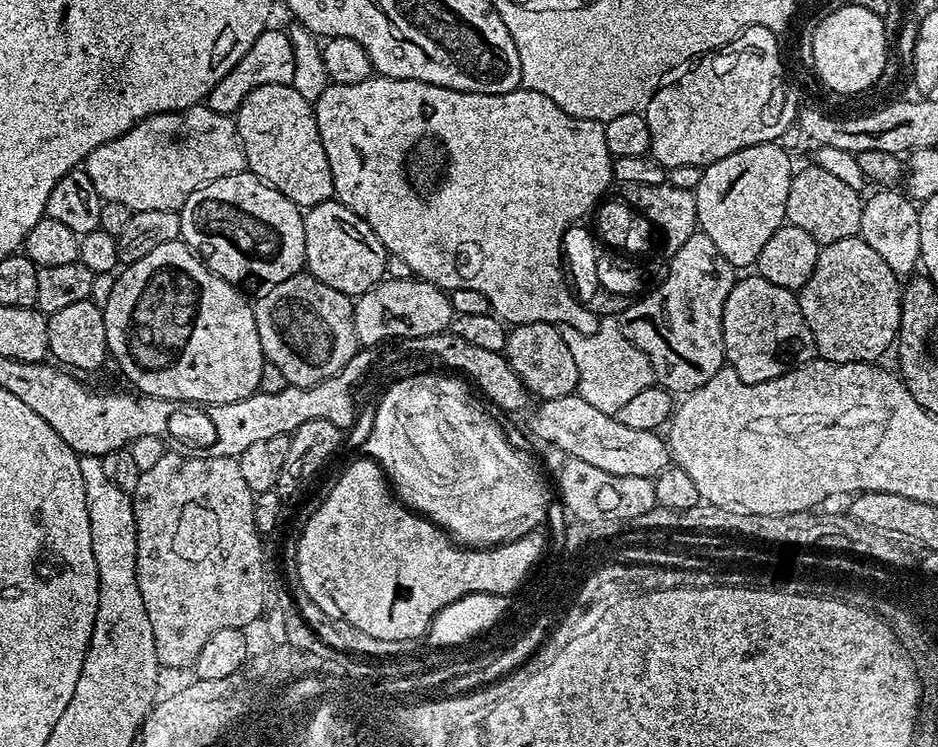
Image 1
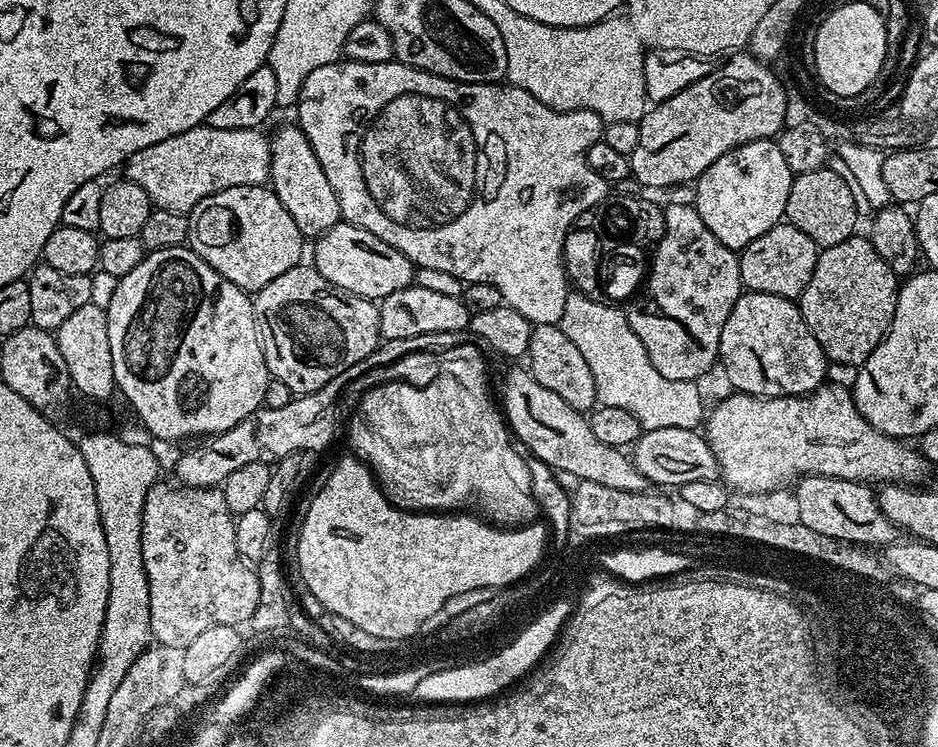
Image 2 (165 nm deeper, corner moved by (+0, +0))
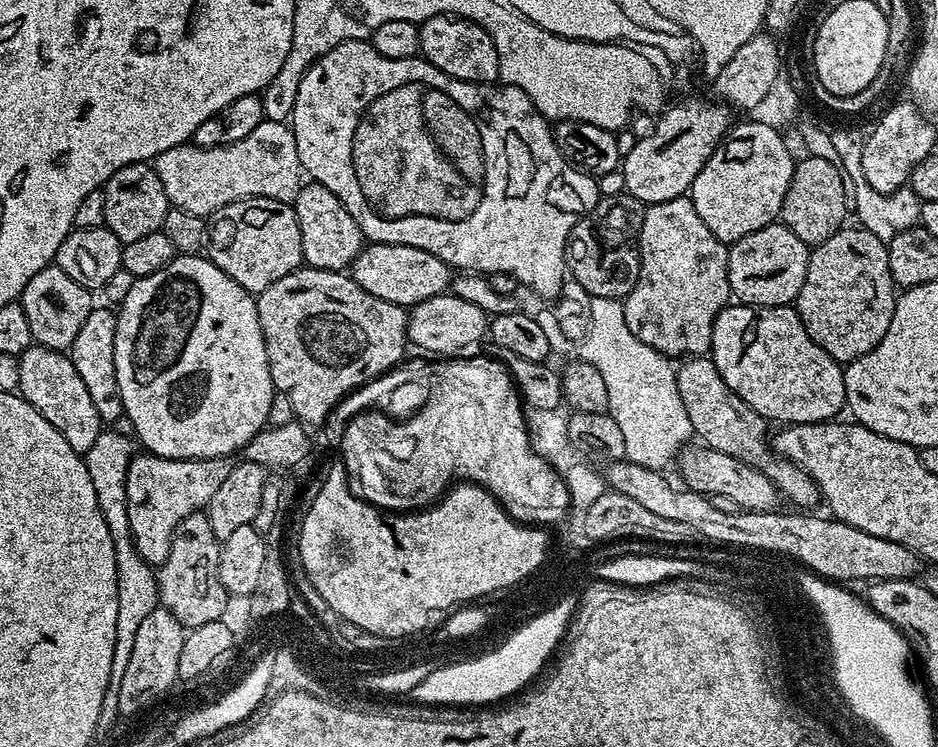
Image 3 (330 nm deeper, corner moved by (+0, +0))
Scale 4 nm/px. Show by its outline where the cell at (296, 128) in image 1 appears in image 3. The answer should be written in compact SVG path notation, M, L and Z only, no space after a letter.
M308 182L300 189L294 201L298 230L302 234L302 254L304 264L309 268L321 268L331 272L344 272L359 254L366 243L366 237L360 231L358 222L354 222L352 215L342 206L326 186L315 182Z

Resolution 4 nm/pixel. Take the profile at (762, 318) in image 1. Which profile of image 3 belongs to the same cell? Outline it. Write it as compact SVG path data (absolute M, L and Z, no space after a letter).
M736 302L723 308L712 327L710 358L718 366L718 374L722 374L726 386L765 420L777 420L777 425L823 424L839 417L836 415L840 408L842 412L845 407L844 368L806 334L806 326L802 326L795 307L757 308Z

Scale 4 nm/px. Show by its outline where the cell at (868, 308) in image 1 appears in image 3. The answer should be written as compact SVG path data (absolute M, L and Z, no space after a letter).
M845 226L834 234L834 238L826 238L826 242L815 245L811 249L806 270L806 282L802 282L802 290L794 301L796 313L802 318L802 326L806 326L806 334L814 338L830 358L834 358L847 366L853 360L862 358L862 354L870 354L882 338L886 338L886 330L890 330L890 318L894 318L894 306L898 295L898 285L890 274L890 258L887 243L880 241L868 229L861 226Z

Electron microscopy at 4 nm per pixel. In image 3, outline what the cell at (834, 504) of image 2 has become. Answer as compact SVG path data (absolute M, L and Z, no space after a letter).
M707 355L694 356L683 361L684 365L676 368L678 394L682 397L682 406L686 406L686 414L690 418L693 433L707 447L718 450L722 454L730 454L730 458L738 458L751 468L756 468L776 488L781 497L789 500L789 505L800 510L812 510L822 497L816 483L794 461L787 456L780 456L770 443L769 421L754 411L718 374L718 366Z

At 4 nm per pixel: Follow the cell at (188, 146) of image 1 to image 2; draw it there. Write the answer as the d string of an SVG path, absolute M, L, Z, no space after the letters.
M201 126L191 128L182 134L174 134L154 146L146 146L146 150L138 150L126 161L127 179L138 182L146 194L150 194L153 205L171 212L191 213L202 198L210 194L218 194L218 190L230 190L230 186L258 186L267 185L272 175L269 137L263 136L260 128L250 130L218 130Z

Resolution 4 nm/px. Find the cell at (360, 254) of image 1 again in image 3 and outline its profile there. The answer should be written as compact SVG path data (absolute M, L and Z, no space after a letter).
M375 242L365 243L360 249L350 265L350 275L362 290L366 290L366 294L374 294L374 298L398 304L405 310L411 309L413 304L426 302L426 298L445 295L454 279L453 269L426 250Z

